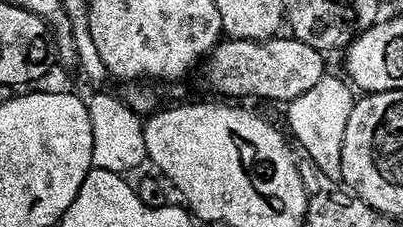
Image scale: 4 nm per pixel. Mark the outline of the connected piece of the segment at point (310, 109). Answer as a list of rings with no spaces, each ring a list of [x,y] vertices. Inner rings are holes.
[[[328,74],[313,86],[301,98],[290,101],[287,108],[287,124],[291,127],[290,135],[295,135],[294,143],[304,148],[311,155],[314,167],[324,172],[331,180],[338,181],[342,177],[341,146],[345,142],[345,126],[349,126],[349,114],[357,103],[356,93],[346,79],[338,80],[334,74]]]

